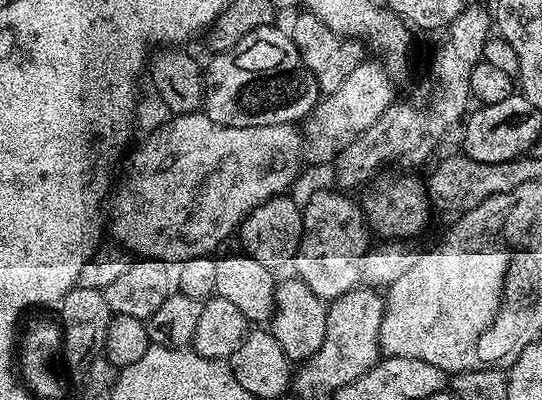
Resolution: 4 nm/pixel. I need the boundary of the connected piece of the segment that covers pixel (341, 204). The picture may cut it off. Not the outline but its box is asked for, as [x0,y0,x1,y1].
[294,189,370,304]

